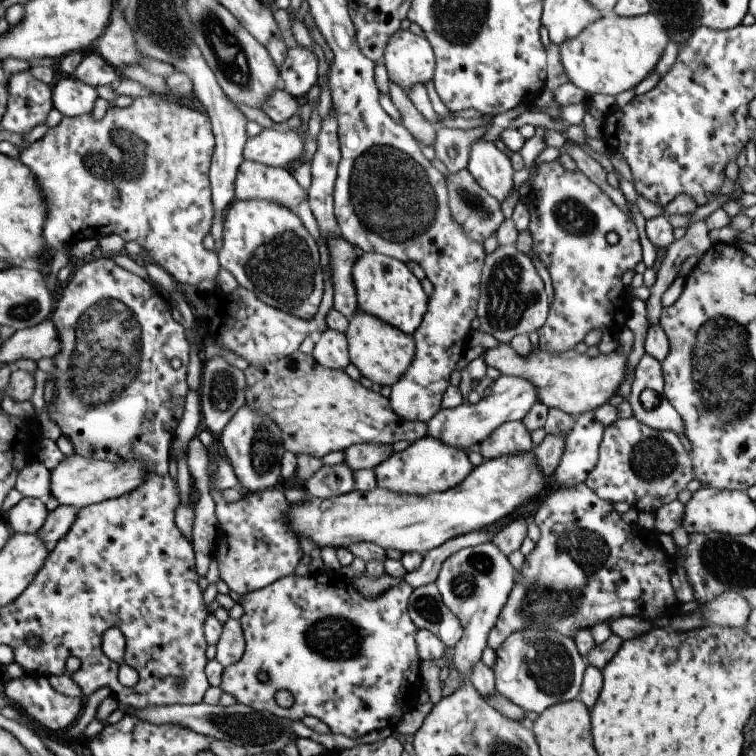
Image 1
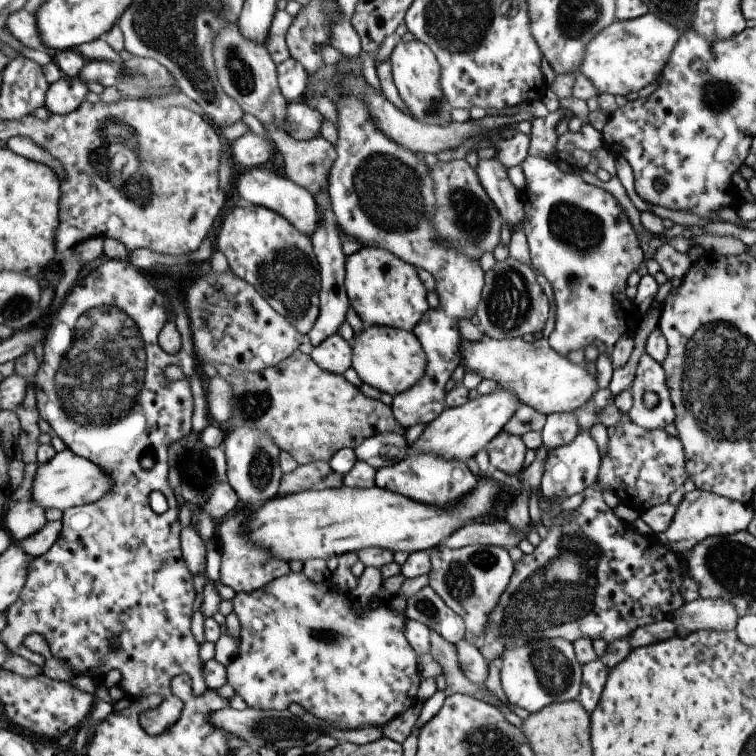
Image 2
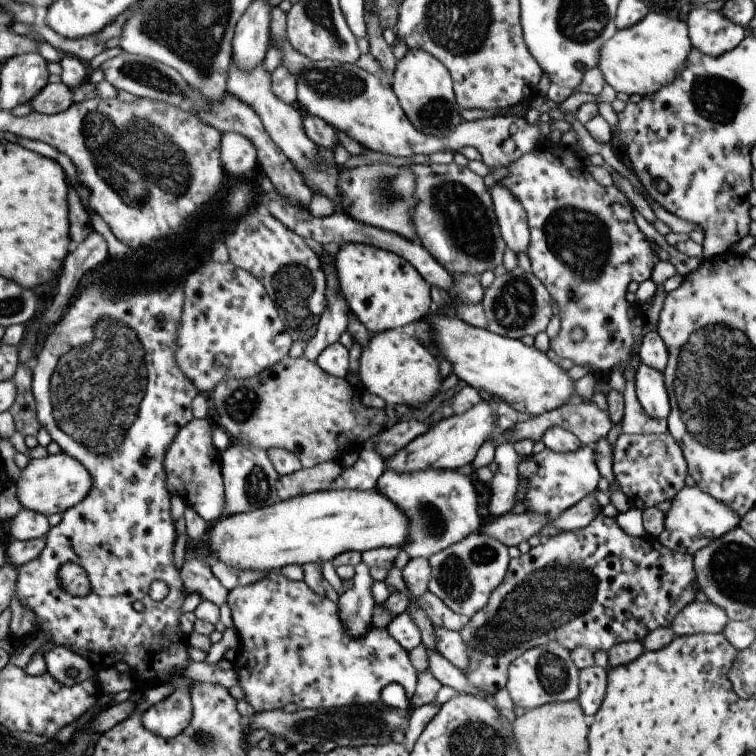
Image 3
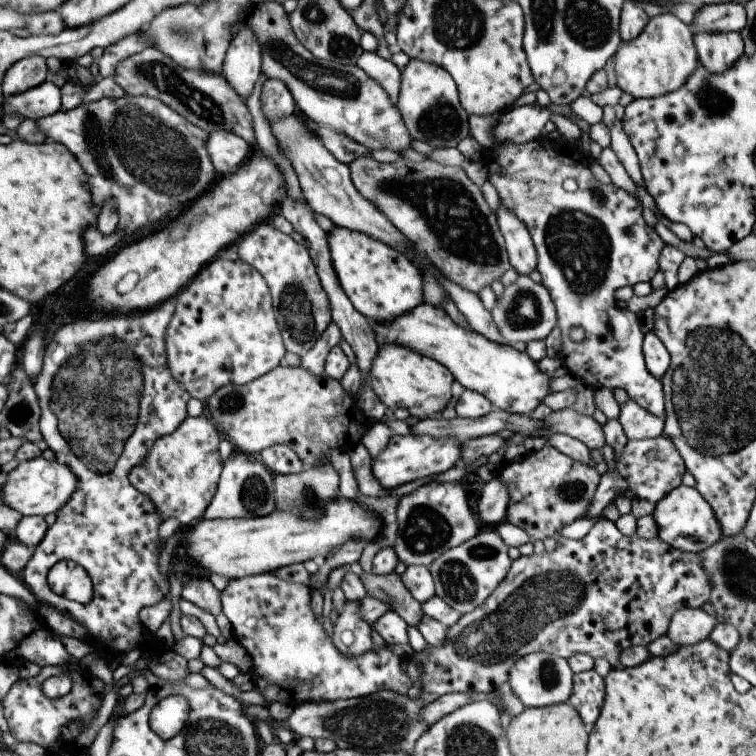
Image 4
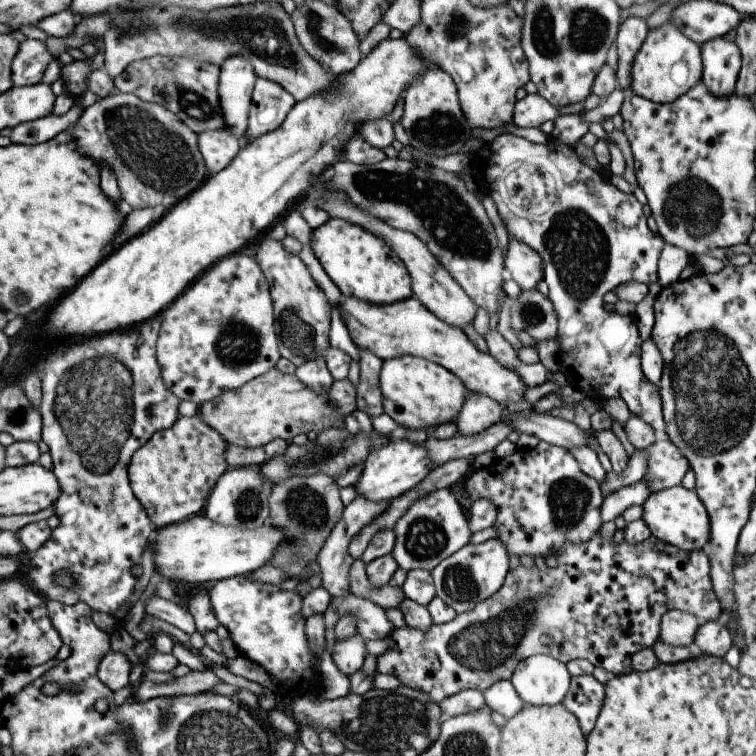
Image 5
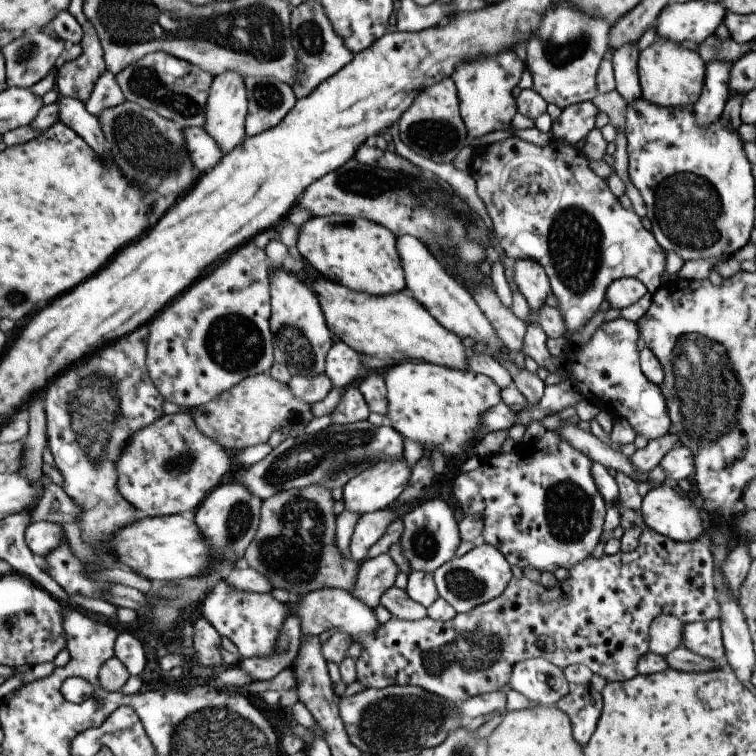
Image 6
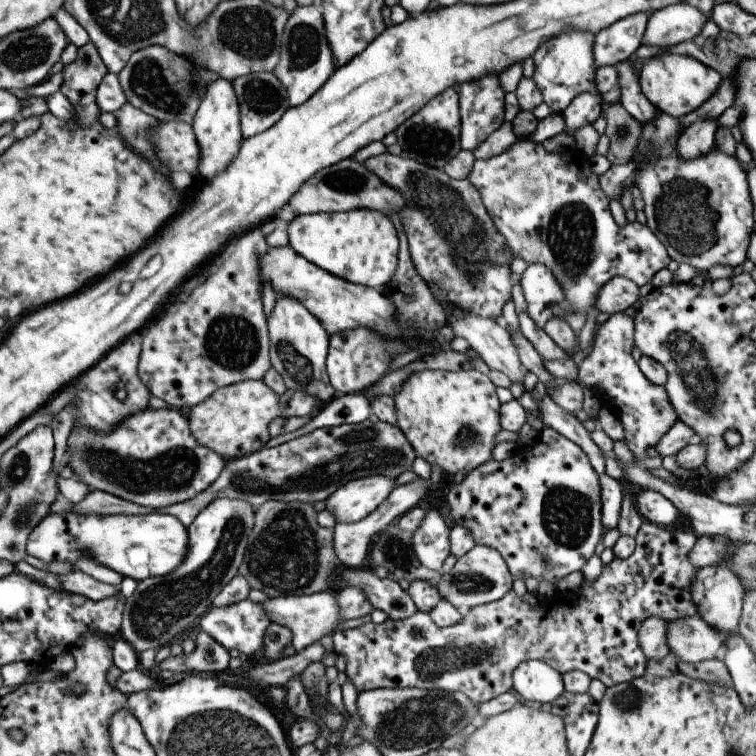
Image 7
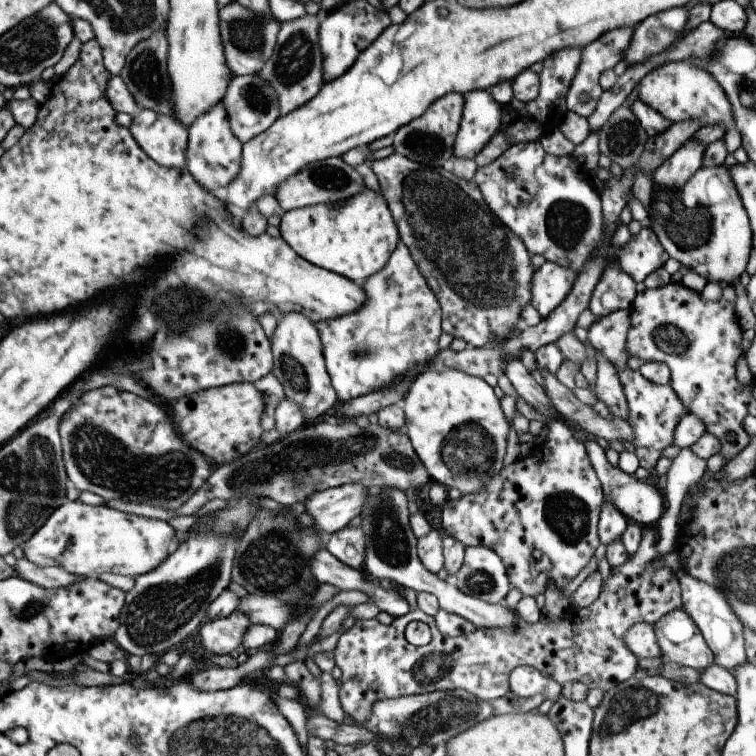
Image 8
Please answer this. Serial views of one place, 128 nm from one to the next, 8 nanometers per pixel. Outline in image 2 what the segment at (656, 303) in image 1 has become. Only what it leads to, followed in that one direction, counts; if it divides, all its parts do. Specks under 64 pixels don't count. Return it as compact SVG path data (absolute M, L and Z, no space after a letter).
M654 300L649 311L643 315L641 325L637 330L637 334L634 336L635 345L631 357L620 370L614 372L612 375L609 389L614 398L620 395L621 392L624 392L624 390L631 388L638 360L642 352L645 350L645 344L649 332L652 332L652 329L655 329L657 327L658 319L660 318L660 311L661 306L658 308L656 301Z

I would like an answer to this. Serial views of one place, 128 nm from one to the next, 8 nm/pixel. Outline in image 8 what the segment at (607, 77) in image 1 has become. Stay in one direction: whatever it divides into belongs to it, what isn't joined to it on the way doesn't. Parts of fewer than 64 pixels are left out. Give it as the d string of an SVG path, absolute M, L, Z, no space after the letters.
M688 60L661 64L645 73L639 83L638 99L671 123L698 120L702 126L721 123L727 131L733 127L733 110L723 88L708 71L692 65Z

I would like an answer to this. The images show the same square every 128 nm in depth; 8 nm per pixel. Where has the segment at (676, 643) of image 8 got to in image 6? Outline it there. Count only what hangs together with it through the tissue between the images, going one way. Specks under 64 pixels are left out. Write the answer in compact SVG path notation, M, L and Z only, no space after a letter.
M719 620L710 622L688 623L684 626L682 645L694 654L718 662L724 656L721 623Z

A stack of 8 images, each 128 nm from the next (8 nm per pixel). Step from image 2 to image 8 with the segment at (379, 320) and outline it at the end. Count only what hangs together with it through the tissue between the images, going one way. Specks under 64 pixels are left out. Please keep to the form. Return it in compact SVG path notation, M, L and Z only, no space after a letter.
M368 187L336 204L320 203L285 211L278 228L298 256L358 284L384 268L401 240L383 194Z

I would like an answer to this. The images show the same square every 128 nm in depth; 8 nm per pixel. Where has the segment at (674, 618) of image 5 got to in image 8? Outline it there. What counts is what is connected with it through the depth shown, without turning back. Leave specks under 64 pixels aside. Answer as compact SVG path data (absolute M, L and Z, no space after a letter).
M634 624L627 630L623 639L631 653L639 659L653 659L664 655L659 647L653 624Z

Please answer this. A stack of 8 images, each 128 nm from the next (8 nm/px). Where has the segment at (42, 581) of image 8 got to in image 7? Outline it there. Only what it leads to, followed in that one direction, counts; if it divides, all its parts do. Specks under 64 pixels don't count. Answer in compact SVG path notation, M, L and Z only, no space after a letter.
M74 567L68 574L57 575L57 578L64 591L81 594L95 601L120 593L119 586L101 583Z

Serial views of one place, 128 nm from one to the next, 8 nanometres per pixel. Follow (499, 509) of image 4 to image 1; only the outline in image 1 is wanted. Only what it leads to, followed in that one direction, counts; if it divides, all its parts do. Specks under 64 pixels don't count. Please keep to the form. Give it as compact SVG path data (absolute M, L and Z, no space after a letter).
M521 420L505 422L479 445L482 456L488 460L497 459L502 455L530 453L534 448L530 433Z

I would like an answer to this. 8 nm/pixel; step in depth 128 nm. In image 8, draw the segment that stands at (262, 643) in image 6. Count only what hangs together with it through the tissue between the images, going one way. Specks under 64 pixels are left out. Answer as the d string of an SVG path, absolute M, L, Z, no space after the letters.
M238 610L229 617L208 621L200 630L205 654L229 655L234 649L241 650L241 640L250 623L249 618Z

